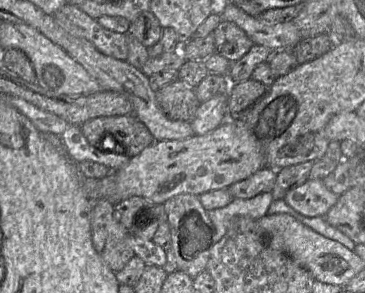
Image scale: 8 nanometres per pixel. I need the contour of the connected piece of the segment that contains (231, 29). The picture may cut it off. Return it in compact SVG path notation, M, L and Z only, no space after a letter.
M222 21L213 31L215 53L230 62L241 59L254 45L235 23Z

